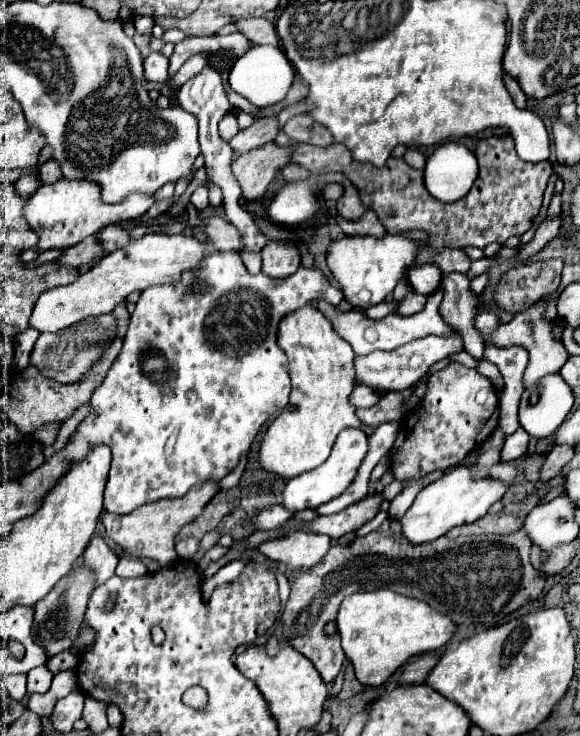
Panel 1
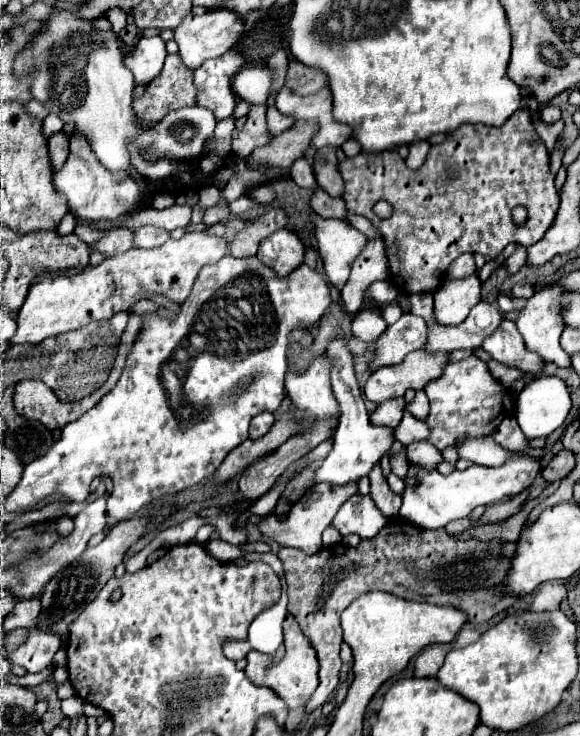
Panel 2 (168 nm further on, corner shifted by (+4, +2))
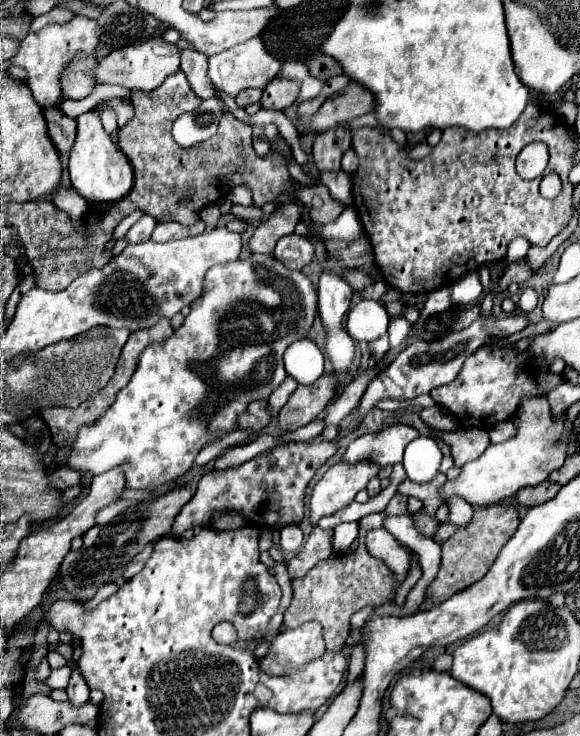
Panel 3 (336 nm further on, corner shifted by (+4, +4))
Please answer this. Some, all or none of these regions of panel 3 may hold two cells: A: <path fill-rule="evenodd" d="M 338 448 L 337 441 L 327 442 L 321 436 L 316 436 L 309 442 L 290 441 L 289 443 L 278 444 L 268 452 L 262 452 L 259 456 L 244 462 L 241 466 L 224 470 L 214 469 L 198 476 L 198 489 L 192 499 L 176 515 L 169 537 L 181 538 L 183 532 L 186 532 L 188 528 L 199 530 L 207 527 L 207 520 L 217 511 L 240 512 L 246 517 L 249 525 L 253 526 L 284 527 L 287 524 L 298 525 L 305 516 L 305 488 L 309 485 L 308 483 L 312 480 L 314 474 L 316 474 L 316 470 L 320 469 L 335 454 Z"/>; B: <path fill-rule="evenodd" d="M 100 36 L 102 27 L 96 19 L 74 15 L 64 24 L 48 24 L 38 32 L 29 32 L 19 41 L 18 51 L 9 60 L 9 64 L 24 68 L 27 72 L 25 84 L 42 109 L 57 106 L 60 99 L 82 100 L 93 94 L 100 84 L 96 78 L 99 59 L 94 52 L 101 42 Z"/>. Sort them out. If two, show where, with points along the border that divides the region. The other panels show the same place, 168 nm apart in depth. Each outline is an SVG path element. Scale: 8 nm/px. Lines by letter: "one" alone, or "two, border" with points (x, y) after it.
A: one
B: two, border (93, 51), (77, 52), (60, 70), (58, 85), (62, 98)

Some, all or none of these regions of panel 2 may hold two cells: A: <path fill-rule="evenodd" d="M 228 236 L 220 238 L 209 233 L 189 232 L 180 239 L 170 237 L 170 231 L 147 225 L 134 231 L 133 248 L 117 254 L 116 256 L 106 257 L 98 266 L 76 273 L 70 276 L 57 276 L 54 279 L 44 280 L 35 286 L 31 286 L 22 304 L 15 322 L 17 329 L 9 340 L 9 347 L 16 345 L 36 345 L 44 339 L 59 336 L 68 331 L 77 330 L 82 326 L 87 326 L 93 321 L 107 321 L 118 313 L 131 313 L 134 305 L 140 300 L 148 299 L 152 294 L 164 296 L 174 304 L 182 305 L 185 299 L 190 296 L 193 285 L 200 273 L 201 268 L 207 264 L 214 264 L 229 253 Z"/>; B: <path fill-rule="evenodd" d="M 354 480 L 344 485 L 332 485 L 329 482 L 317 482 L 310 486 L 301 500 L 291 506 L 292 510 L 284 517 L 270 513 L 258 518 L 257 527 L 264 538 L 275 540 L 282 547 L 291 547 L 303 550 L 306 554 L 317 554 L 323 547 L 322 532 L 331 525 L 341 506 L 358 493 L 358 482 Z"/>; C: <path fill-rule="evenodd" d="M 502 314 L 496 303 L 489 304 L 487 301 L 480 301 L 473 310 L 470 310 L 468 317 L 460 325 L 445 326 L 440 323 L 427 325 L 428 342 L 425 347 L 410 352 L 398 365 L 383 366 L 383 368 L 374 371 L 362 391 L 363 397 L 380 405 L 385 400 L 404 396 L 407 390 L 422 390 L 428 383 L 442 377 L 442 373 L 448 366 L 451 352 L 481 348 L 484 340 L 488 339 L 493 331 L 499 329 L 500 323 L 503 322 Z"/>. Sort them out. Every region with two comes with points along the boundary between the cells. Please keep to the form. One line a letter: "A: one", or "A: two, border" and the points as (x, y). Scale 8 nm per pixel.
A: two, border (170, 238), (155, 247), (133, 247)
B: one
C: two, border (423, 348), (431, 352), (438, 350), (450, 352)

